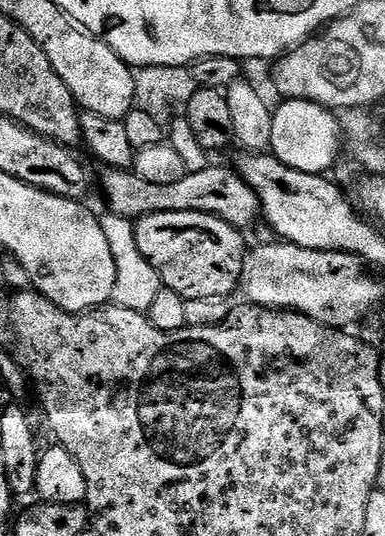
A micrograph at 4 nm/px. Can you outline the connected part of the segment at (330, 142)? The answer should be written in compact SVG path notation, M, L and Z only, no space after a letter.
M284 100L275 107L272 116L272 144L271 149L277 158L290 168L301 170L307 174L324 174L336 162L336 153L342 146L342 133L337 119L325 107L316 102L305 102L303 100Z

